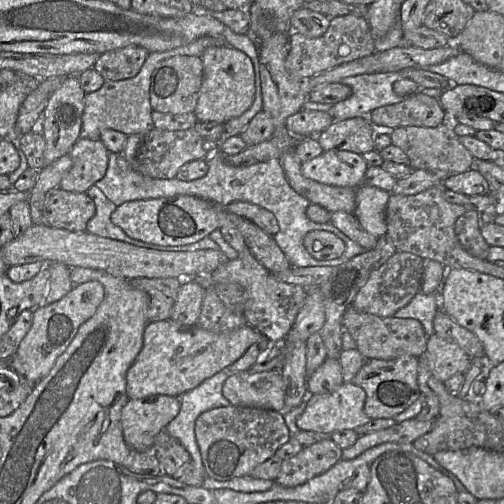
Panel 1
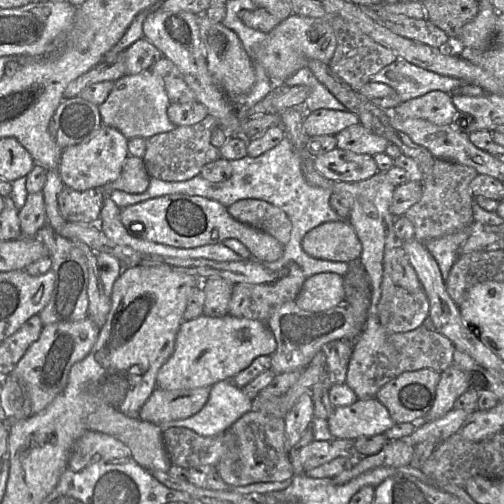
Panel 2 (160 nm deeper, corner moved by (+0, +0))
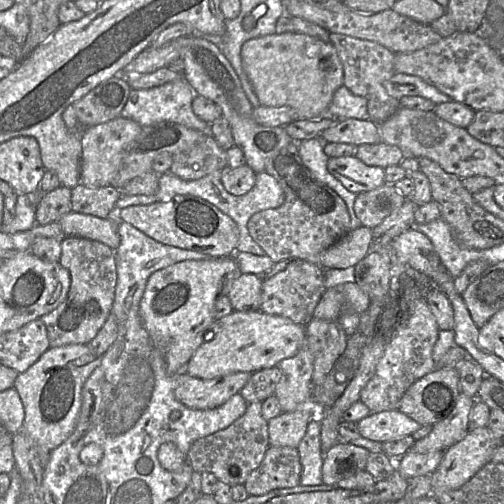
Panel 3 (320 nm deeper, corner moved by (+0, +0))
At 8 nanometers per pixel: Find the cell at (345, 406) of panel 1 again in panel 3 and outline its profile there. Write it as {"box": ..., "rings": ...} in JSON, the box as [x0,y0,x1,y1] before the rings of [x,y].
{"box":[356,410,422,443],"rings":[[[398,410],[372,412],[356,423],[359,433],[372,441],[384,443],[411,436],[422,425]]]}

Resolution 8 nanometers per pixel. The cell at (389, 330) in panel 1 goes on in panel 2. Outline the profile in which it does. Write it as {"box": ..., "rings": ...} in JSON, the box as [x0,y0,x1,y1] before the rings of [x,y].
{"box":[388,325,455,373],"rings":[[[424,325],[408,332],[388,336],[395,347],[402,371],[416,371],[424,368],[438,373],[453,365],[455,347],[444,335]]]}

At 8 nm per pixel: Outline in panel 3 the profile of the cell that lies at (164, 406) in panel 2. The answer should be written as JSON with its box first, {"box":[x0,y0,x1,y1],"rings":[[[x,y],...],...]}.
{"box":[174,372,252,410],"rings":[[[238,372],[210,380],[202,380],[186,373],[174,378],[174,394],[178,401],[191,409],[207,410],[224,404],[238,394],[252,373]]]}

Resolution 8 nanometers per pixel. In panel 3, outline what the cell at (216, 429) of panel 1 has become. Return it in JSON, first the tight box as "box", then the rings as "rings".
{"box":[243,446,301,496],"rings":[[[269,446],[263,461],[243,484],[251,496],[293,488],[300,483],[301,463],[296,448]]]}

